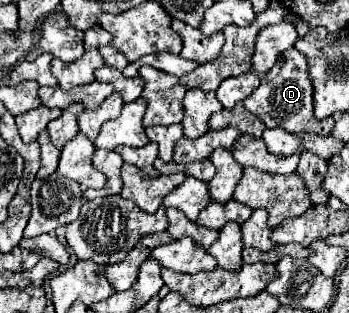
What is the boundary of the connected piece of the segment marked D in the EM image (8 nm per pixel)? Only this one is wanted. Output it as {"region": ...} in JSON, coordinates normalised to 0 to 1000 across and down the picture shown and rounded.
{"region":[[[828,153],[799,179],[788,211],[754,243],[748,275],[696,319],[696,339],[765,409],[811,409],[834,428],[897,422],[914,435],[943,435],[954,409],[954,377],[908,383],[897,371],[897,268],[885,256],[885,204],[874,173],[851,166],[851,153]]]}

